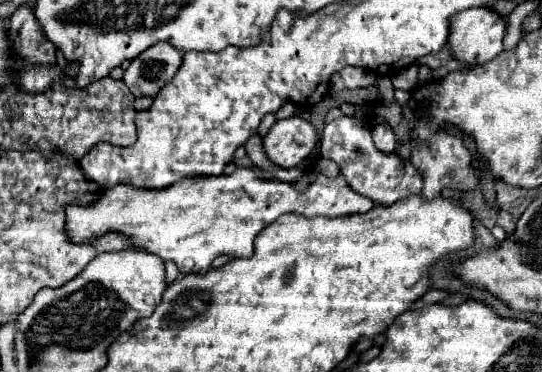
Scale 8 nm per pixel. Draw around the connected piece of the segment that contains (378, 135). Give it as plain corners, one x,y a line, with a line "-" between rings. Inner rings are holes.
376,125
372,129
372,139
376,149
380,149
382,153
396,153
396,137
392,129
388,129
388,125

